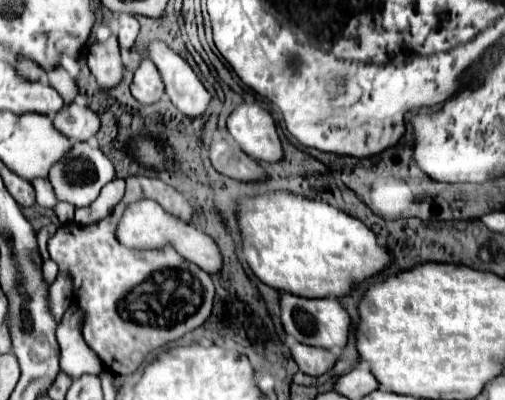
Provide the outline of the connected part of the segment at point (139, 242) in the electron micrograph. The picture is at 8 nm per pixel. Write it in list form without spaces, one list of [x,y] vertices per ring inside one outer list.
[[[150,199],[136,201],[126,209],[126,213],[118,225],[118,239],[124,245],[130,245],[134,249],[156,249],[166,243],[172,243],[174,249],[178,249],[178,253],[182,253],[182,257],[196,263],[206,273],[214,275],[214,273],[220,273],[220,269],[222,269],[220,247],[210,235],[206,235],[204,231],[196,229],[194,225],[188,225],[188,223],[180,221],[178,217],[166,213],[156,201],[150,201]]]

